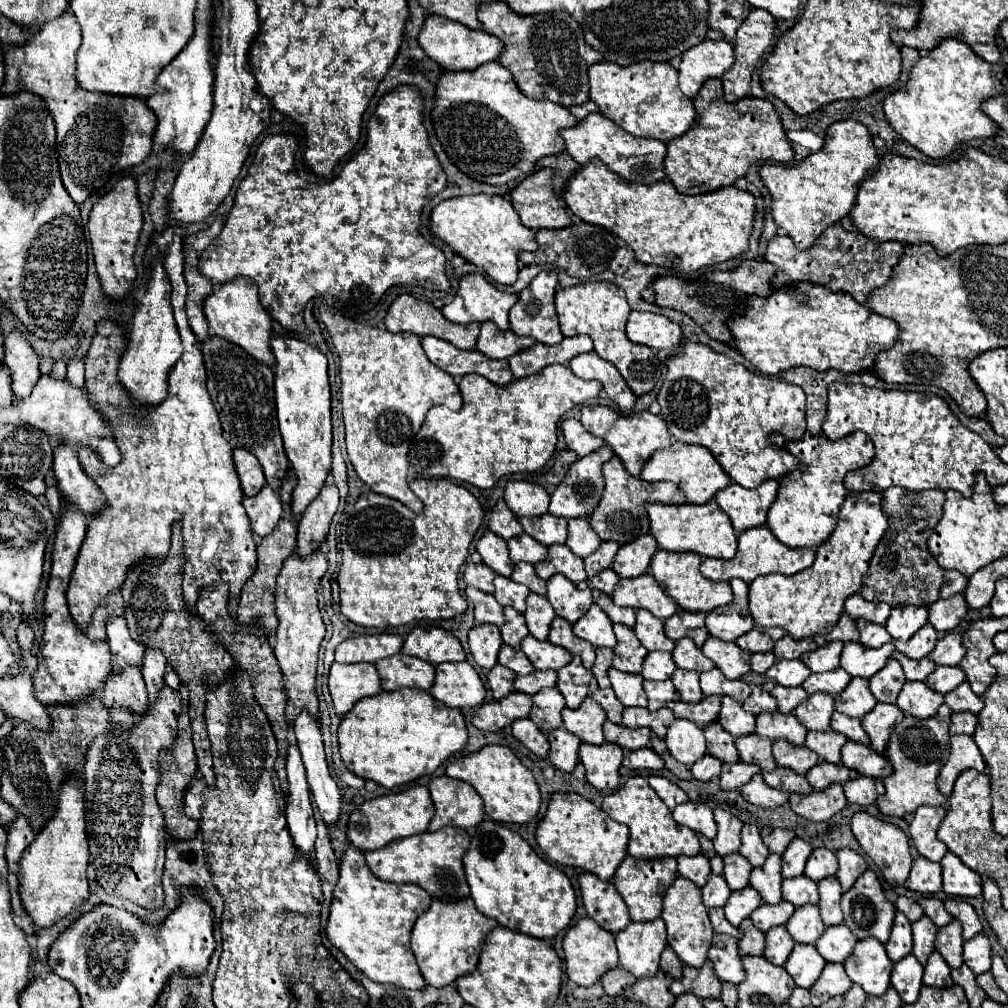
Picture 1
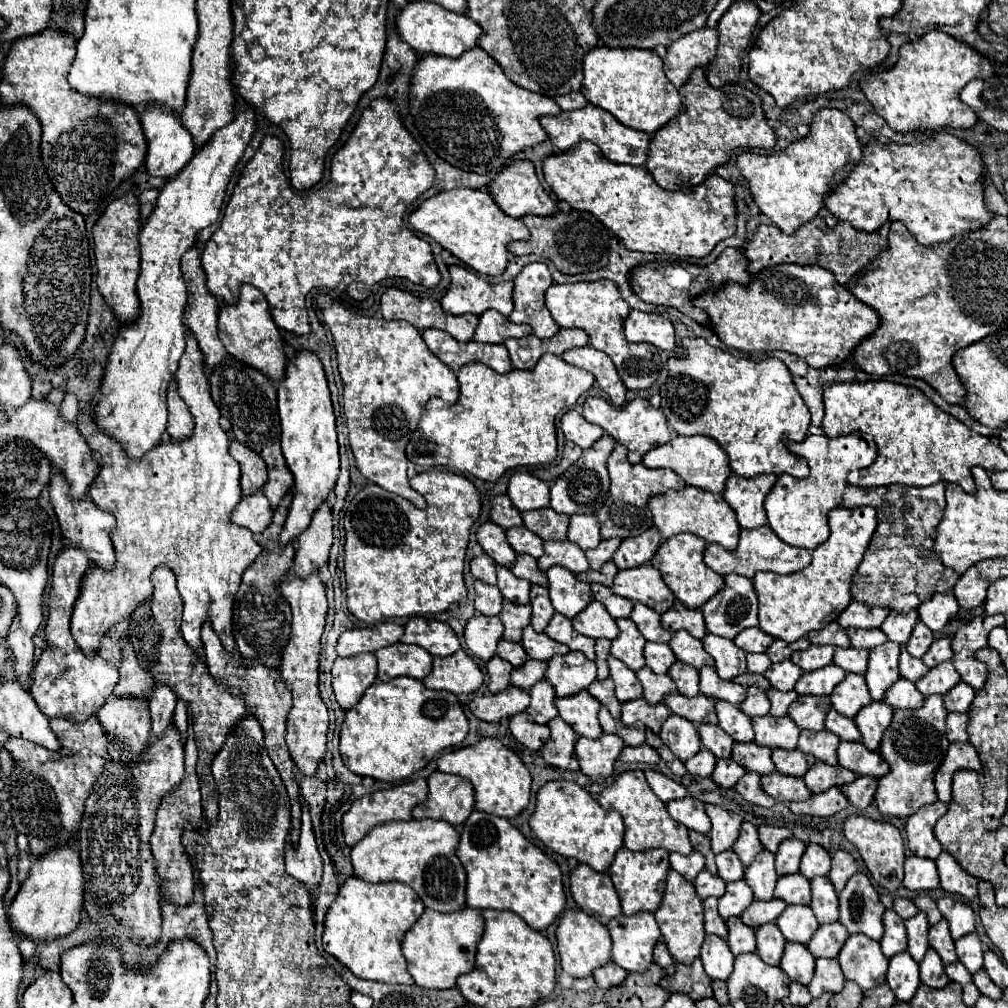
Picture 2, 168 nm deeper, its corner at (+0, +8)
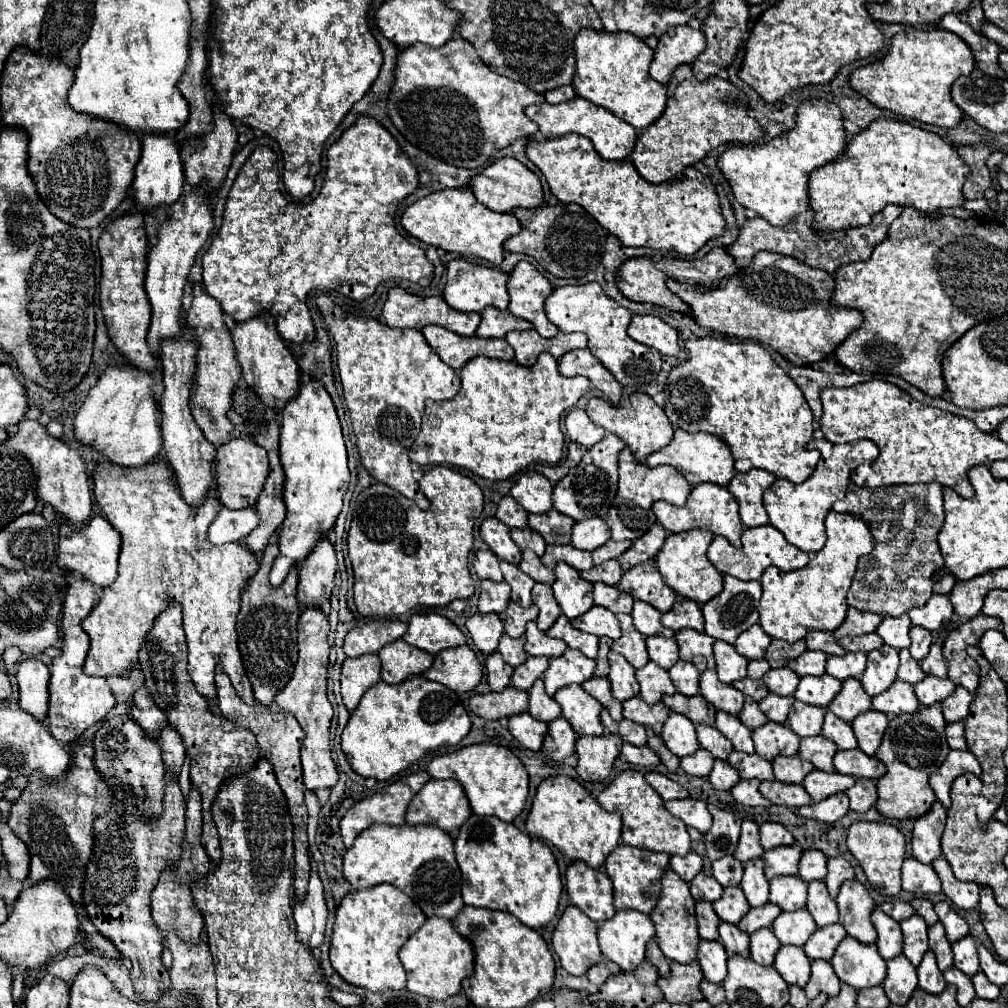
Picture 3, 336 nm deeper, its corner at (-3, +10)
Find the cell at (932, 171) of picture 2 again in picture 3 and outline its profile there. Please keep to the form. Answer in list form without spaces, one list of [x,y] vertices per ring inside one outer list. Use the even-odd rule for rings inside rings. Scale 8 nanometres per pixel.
[[[875,119],[867,129],[853,135],[845,151],[829,161],[827,165],[815,169],[809,177],[809,207],[815,211],[815,231],[839,231],[847,227],[869,225],[871,217],[879,213],[885,205],[895,203],[901,207],[913,207],[923,213],[937,213],[939,207],[961,207],[965,203],[961,187],[965,177],[969,175],[969,167],[957,155],[951,143],[941,139],[935,133],[913,127],[905,121],[897,119]]]

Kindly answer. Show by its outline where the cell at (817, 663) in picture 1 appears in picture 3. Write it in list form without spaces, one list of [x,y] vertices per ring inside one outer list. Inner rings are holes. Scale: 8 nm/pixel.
[[[805,651],[797,659],[791,659],[787,663],[787,667],[791,667],[791,671],[795,671],[799,677],[823,675],[825,673],[825,661],[827,661],[825,653],[821,653],[821,651]]]

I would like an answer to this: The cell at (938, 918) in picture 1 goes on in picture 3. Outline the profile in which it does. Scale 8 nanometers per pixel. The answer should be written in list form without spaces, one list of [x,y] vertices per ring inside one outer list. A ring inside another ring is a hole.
[[[913,899],[911,905],[915,907],[917,915],[921,915],[921,917],[925,919],[925,923],[927,923],[929,927],[937,923],[937,915],[935,915],[935,911],[933,911],[933,903],[931,903],[929,899]]]

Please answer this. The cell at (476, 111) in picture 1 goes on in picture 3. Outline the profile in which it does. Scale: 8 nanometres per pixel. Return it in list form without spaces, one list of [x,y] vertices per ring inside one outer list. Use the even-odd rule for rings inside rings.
[[[453,37],[447,45],[437,49],[429,45],[411,45],[399,51],[395,79],[387,97],[387,115],[411,145],[417,145],[425,153],[431,153],[435,159],[447,161],[449,165],[479,171],[489,163],[495,151],[507,147],[515,139],[529,139],[537,133],[537,125],[525,117],[523,109],[543,101],[543,95],[527,89],[519,81],[515,83],[509,77],[501,77],[483,65],[469,41]]]

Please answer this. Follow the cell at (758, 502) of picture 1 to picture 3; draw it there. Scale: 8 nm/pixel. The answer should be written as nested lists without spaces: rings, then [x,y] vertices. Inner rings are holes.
[[[751,469],[747,473],[733,475],[727,489],[735,495],[739,503],[739,515],[741,515],[743,525],[759,527],[759,525],[769,523],[761,497],[763,497],[763,491],[771,487],[773,481],[775,481],[775,475],[763,469]]]

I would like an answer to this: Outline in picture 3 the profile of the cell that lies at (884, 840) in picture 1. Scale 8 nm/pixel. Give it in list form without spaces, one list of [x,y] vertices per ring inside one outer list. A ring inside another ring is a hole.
[[[857,821],[849,827],[847,847],[853,853],[853,857],[859,861],[861,869],[867,875],[867,881],[877,893],[895,897],[901,891],[901,865],[905,861],[905,837],[897,827],[889,823]]]

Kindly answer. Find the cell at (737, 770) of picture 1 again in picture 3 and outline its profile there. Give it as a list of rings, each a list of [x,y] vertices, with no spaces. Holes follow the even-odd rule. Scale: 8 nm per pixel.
[[[717,759],[713,765],[713,771],[709,773],[709,781],[715,789],[729,791],[739,781],[739,773],[735,773],[735,769],[731,769],[731,765],[727,761]]]

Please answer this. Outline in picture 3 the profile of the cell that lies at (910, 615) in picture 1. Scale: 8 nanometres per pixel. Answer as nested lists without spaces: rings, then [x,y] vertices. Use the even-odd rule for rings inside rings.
[[[901,615],[901,617],[883,619],[879,623],[879,627],[875,629],[875,633],[883,639],[885,645],[903,649],[903,647],[909,647],[909,643],[911,643],[909,629],[911,629],[911,621],[907,619],[907,615]]]

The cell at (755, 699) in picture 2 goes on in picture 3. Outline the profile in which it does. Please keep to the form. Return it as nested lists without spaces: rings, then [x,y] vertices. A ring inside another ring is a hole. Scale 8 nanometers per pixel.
[[[745,699],[745,705],[743,705],[743,711],[739,713],[739,719],[741,719],[741,723],[747,725],[751,731],[767,723],[767,717],[765,717],[765,713],[759,709],[759,703],[757,703],[757,701],[751,701],[751,699]]]

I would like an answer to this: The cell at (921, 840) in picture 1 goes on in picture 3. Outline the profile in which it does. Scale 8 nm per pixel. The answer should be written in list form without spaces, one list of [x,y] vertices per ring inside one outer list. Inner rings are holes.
[[[935,801],[933,807],[915,821],[913,827],[913,857],[921,863],[933,863],[941,857],[941,833],[945,829],[945,807]]]

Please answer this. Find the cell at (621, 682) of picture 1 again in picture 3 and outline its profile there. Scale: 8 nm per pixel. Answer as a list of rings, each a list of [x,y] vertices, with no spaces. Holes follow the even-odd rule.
[[[609,653],[609,665],[611,671],[607,675],[609,683],[611,683],[611,693],[617,701],[625,701],[631,697],[639,695],[639,683],[635,679],[635,669],[629,665],[629,661],[625,657],[621,657],[619,653]]]

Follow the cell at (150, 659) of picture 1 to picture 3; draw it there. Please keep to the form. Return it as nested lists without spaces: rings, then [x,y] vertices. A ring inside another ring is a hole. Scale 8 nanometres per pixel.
[[[167,725],[157,743],[161,747],[161,755],[163,755],[167,773],[175,773],[175,777],[179,777],[183,761],[185,761],[185,747],[183,747],[179,733],[175,733],[175,729]]]

